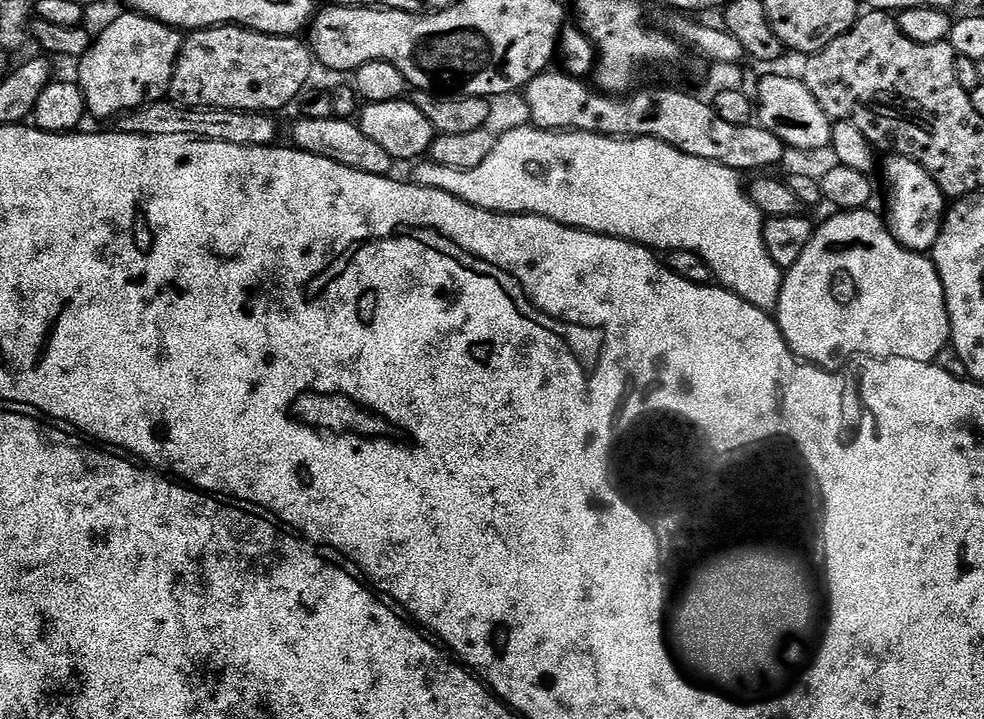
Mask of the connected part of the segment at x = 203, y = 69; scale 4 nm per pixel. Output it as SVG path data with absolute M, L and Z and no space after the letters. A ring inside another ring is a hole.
M235 26L196 30L180 48L170 96L189 110L221 108L276 114L307 86L312 64L314 68L311 47L296 36L267 36Z

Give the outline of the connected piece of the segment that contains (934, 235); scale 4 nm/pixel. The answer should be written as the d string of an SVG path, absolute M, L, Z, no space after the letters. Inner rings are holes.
M889 155L884 176L888 179L888 216L892 236L904 248L921 254L931 253L940 237L946 215L946 197L934 178L918 162L905 156Z

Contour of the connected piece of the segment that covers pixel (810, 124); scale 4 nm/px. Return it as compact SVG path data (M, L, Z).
M764 76L754 91L754 116L759 127L770 130L789 149L820 152L832 143L832 117L818 106L818 98L810 94L803 79L792 76Z

